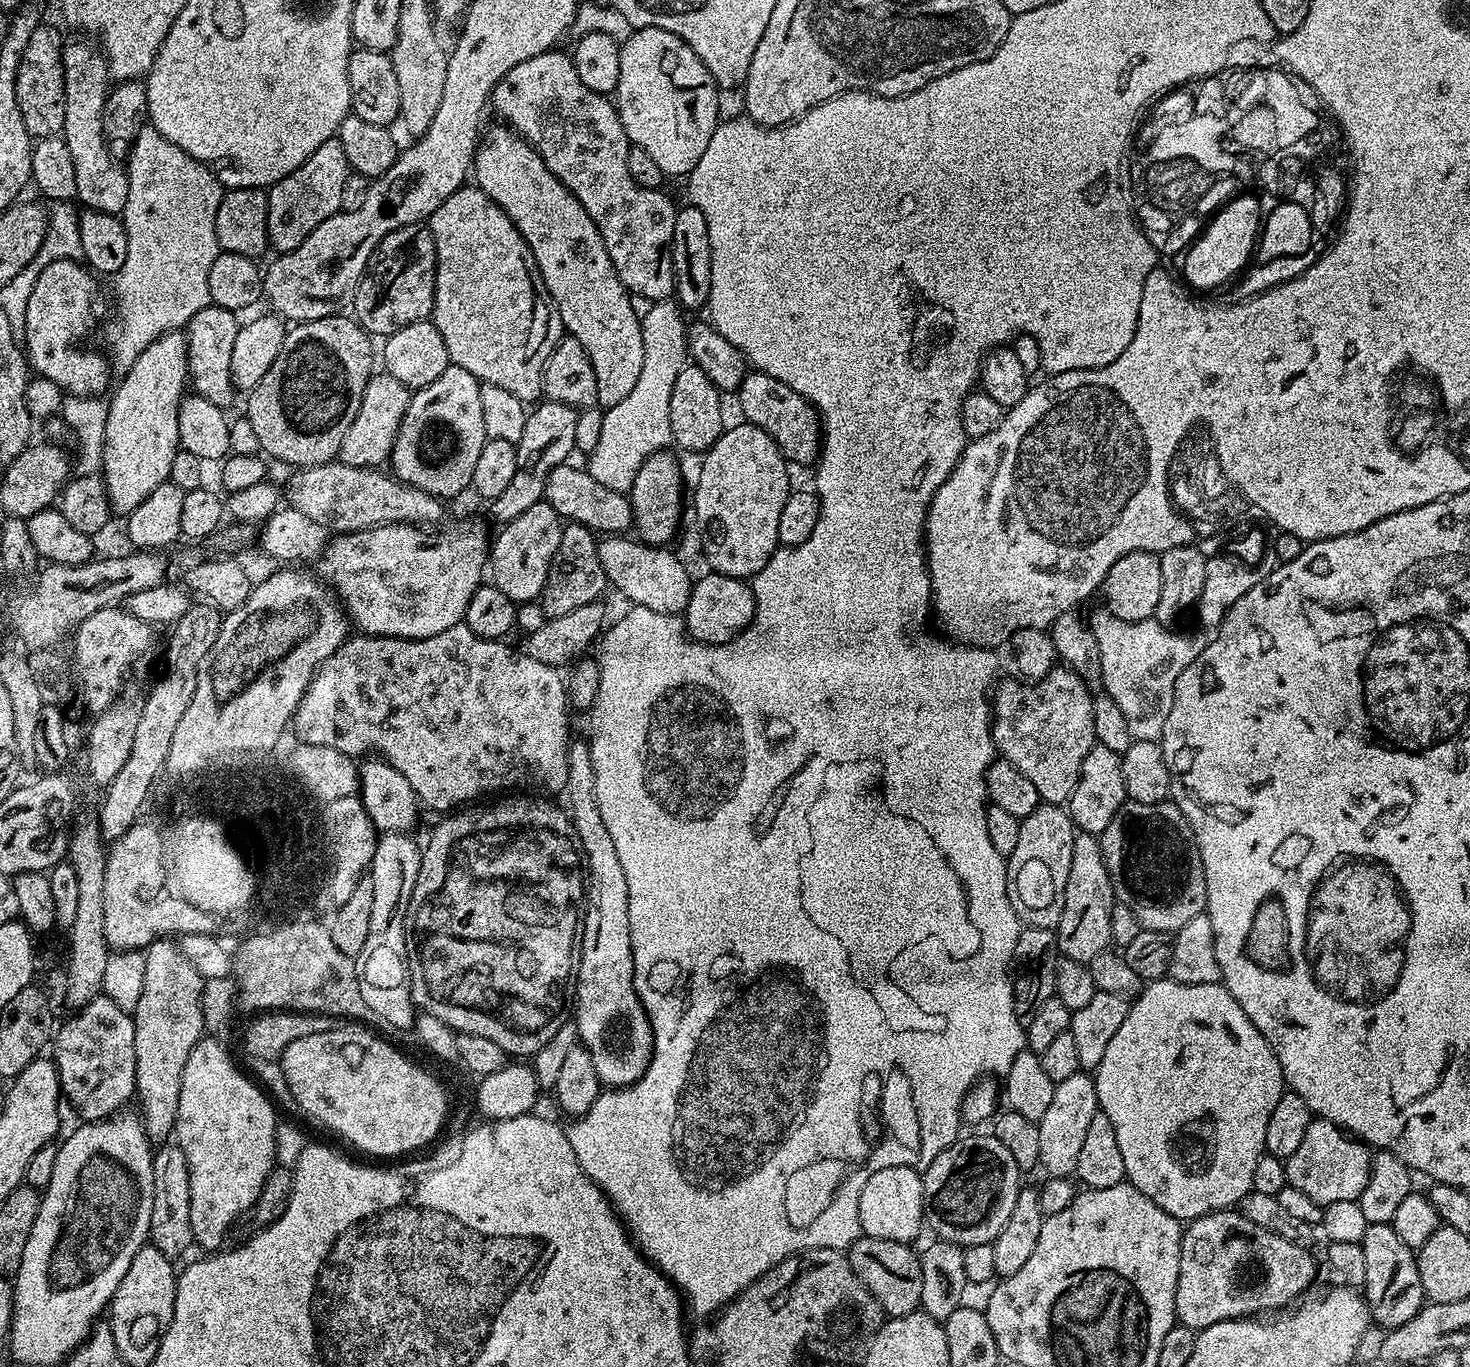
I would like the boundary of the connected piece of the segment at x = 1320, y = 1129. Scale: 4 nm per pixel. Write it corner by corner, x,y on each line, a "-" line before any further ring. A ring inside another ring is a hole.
1313,1118
1298,1150
1294,1150
1286,1162
1289,1185
1302,1190
1302,1194
1314,1198
1314,1202
1322,1206
1330,1202
1359,1200
1370,1178
1373,1155
1373,1149
1369,1145
1349,1134
1339,1124

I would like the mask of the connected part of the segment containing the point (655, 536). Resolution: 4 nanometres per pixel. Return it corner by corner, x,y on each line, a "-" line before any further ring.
665,450
648,456
646,462
642,462
638,474
634,474
630,489
634,532
637,532
635,535
648,546
664,546
669,543
667,540
675,534
676,527
680,524
680,511
684,508
684,480
680,477
680,464
670,453
671,451

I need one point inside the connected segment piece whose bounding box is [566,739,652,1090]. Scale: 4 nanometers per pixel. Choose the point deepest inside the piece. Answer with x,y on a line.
612,1025

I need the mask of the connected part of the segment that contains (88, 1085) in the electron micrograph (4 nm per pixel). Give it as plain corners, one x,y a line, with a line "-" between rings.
101,994
70,1016
61,1028
59,1025
54,1036
60,1091
67,1103
69,1100
84,1115
85,1121
107,1120
117,1115
128,1099
136,1096
133,1013
114,1006
108,996

